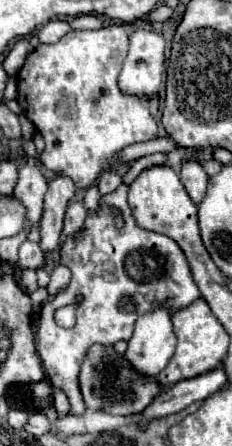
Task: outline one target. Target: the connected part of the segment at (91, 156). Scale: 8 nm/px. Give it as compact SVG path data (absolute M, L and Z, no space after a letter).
M106 26L100 30L70 30L54 44L40 44L26 58L18 72L18 104L26 118L38 128L46 140L46 148L40 154L42 164L54 174L68 174L76 182L76 188L88 188L94 184L102 168L118 166L114 158L124 146L134 142L146 142L156 138L158 122L148 112L144 98L132 98L120 94L116 78L128 50L128 32L124 26Z

